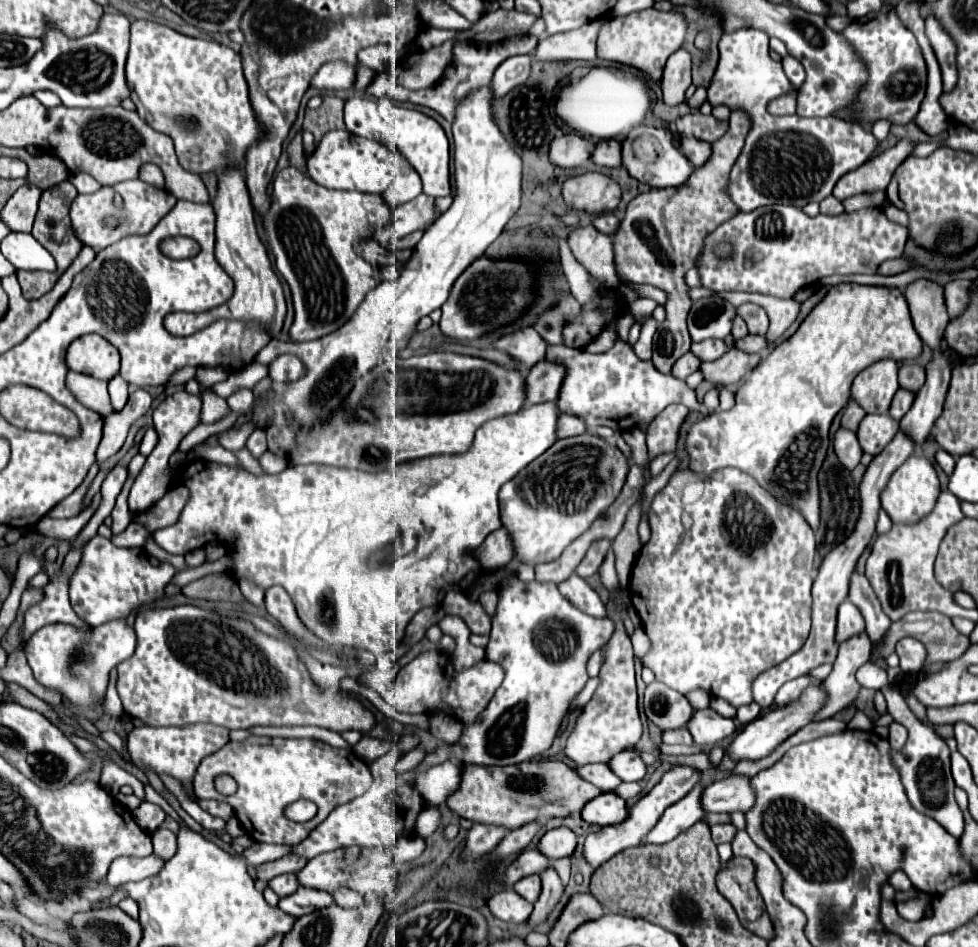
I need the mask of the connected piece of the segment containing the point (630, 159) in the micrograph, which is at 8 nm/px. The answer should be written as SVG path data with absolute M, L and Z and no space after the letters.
M638 126L630 132L630 136L622 142L622 166L628 170L632 178L650 188L668 188L680 186L692 174L692 166L686 156L672 144L672 136L666 130L654 126Z

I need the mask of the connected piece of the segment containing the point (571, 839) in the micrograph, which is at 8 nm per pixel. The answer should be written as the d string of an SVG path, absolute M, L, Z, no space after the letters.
M564 826L548 830L538 842L538 850L544 856L550 856L550 860L570 856L574 852L574 848L576 848L576 834Z

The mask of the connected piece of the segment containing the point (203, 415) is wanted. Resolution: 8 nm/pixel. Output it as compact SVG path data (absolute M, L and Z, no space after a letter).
M206 392L206 400L202 402L202 412L200 412L200 424L214 424L228 414L230 406L226 404L226 400L218 398L212 392Z

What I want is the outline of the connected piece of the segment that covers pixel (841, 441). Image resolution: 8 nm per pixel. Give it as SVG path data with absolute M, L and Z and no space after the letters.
M840 428L834 436L834 452L840 460L842 466L846 466L848 470L854 470L862 458L862 448L858 444L858 438L854 432Z

